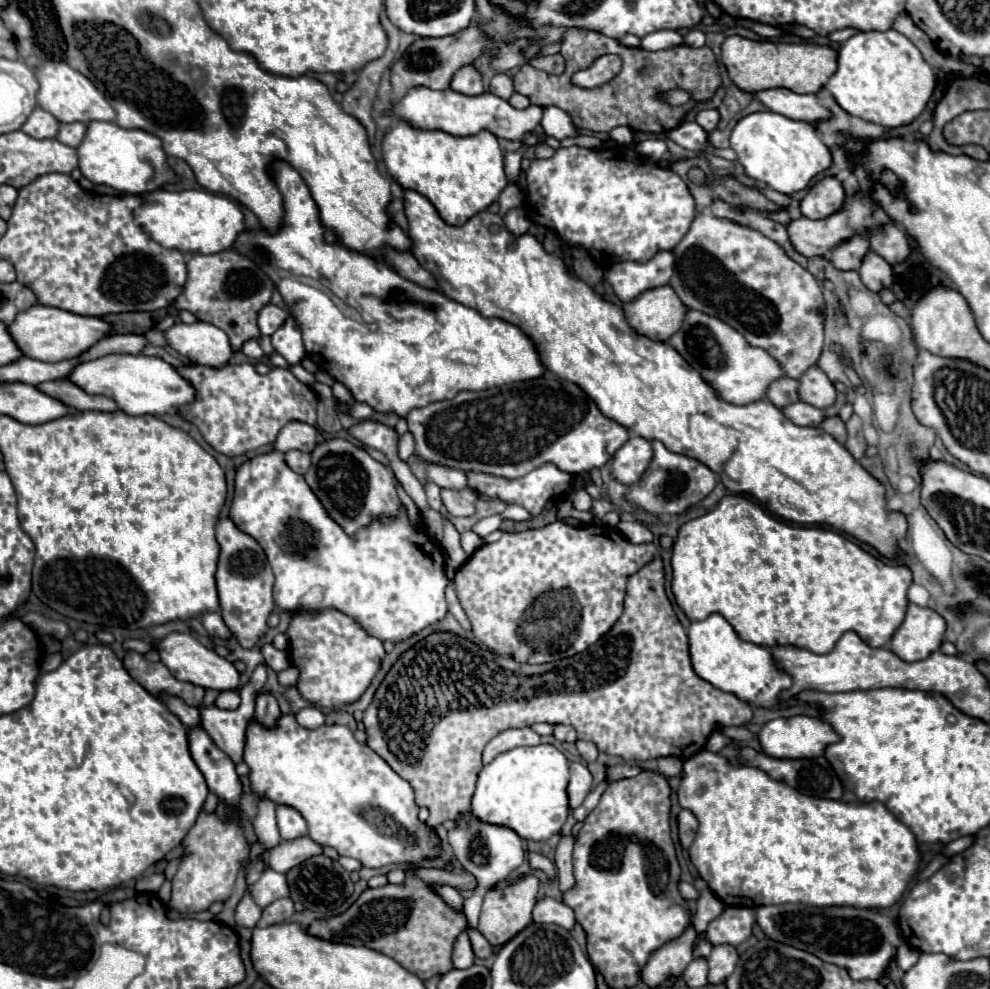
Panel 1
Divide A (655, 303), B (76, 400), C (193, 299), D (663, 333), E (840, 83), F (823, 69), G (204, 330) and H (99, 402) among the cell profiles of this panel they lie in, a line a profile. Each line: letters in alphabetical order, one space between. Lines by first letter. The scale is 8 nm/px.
A D
B H
C
E
F
G

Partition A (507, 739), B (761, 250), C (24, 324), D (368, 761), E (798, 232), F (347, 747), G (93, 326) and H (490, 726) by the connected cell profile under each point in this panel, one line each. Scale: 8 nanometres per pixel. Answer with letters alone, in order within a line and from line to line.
A
B
C G
D F
E
H

